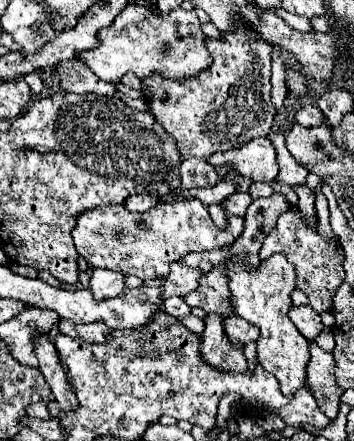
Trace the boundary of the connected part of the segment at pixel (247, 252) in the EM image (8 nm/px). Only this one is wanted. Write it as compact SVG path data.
M273 192L267 198L257 198L251 202L245 214L243 232L231 246L231 260L245 260L251 268L259 266L259 248L267 236L267 232L277 224L277 218L287 212L289 204L281 192Z

